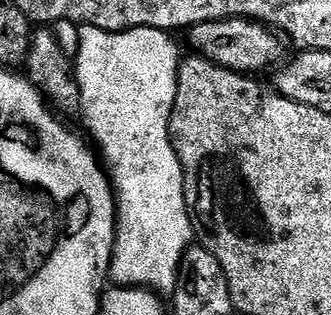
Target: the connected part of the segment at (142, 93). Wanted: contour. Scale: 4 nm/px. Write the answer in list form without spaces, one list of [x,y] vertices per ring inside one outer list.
[[[87,25],[81,26],[80,44],[74,47],[74,66],[76,68],[76,80],[80,90],[80,111],[84,115],[84,123],[88,126],[87,134],[106,168],[108,178],[112,181],[112,190],[116,192],[116,244],[112,250],[112,266],[110,279],[118,287],[142,287],[159,293],[161,296],[171,296],[176,290],[176,282],[180,279],[180,262],[187,253],[188,248],[193,246],[194,232],[192,219],[188,216],[188,206],[184,200],[184,170],[174,153],[174,145],[168,130],[170,129],[170,117],[174,109],[174,97],[178,85],[178,72],[182,62],[182,54],[176,48],[176,43],[167,31],[159,31],[153,27],[139,27],[129,31],[107,31]]]

